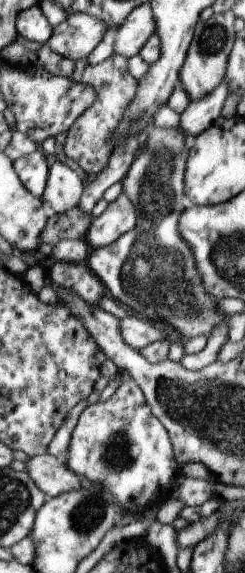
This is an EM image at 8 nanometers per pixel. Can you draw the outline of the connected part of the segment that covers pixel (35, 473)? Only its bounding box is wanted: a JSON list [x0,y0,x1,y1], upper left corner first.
[26,452,81,497]

